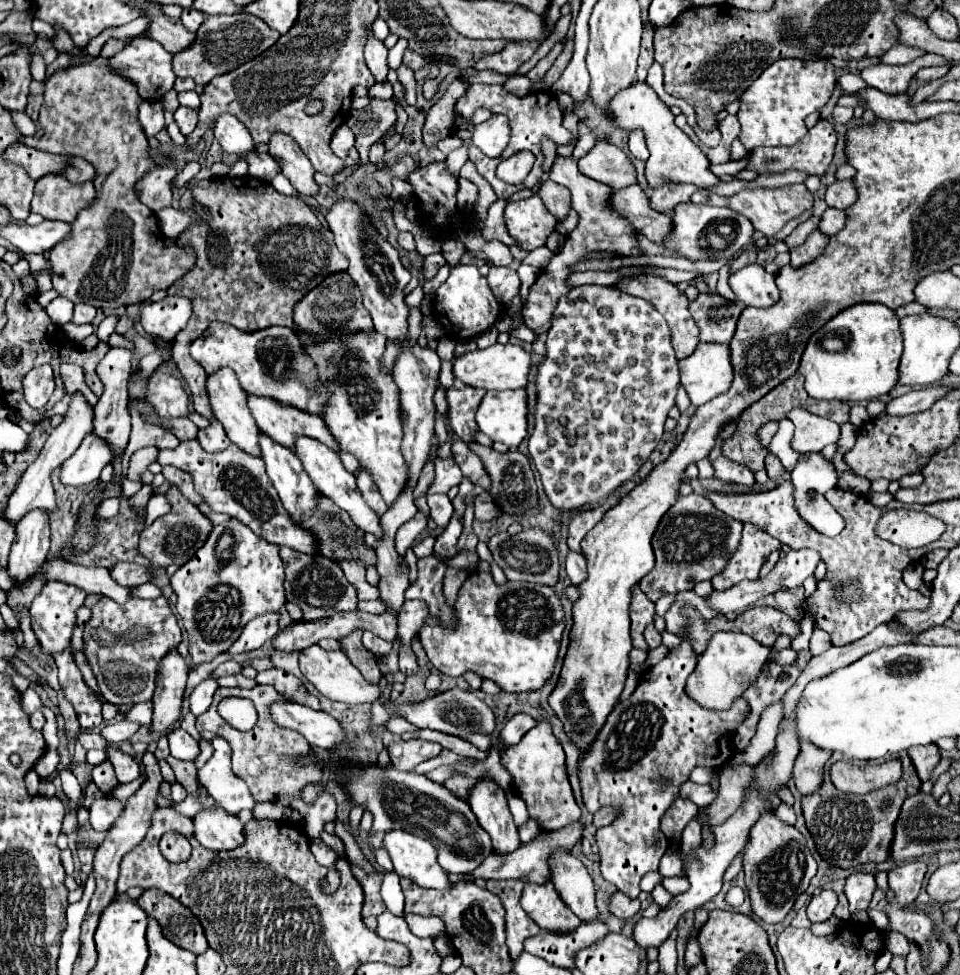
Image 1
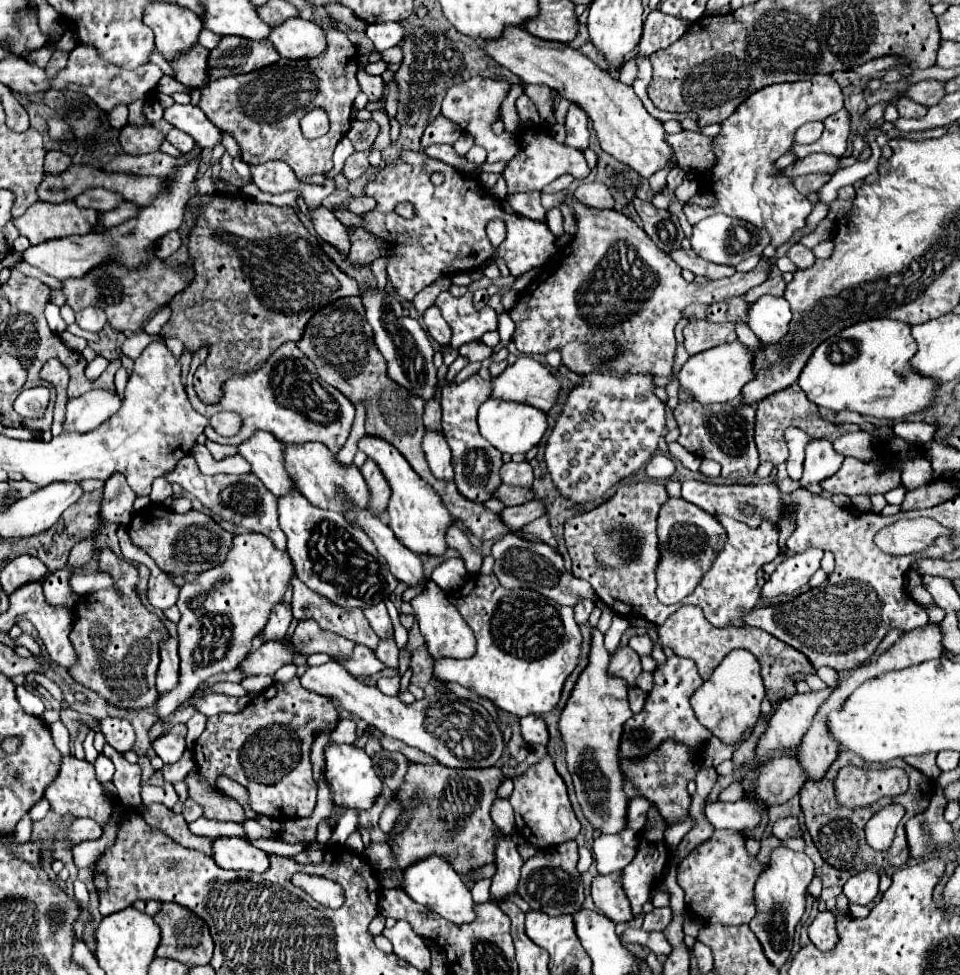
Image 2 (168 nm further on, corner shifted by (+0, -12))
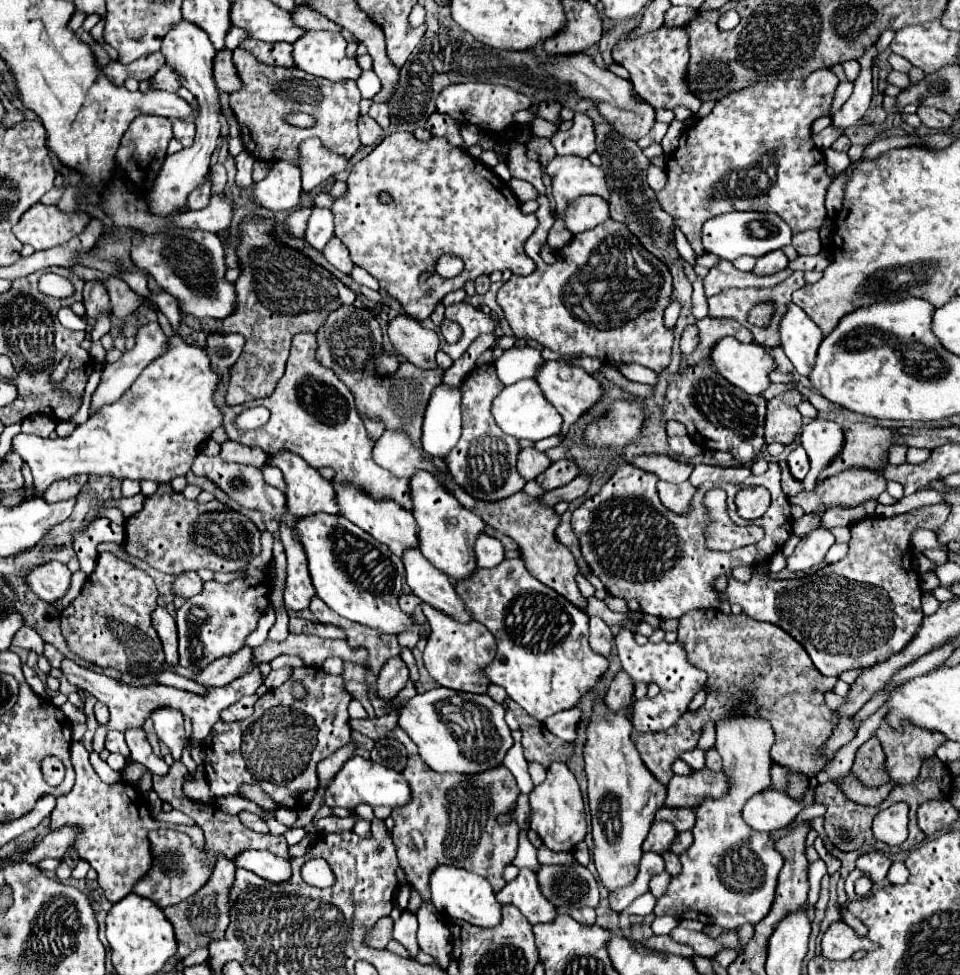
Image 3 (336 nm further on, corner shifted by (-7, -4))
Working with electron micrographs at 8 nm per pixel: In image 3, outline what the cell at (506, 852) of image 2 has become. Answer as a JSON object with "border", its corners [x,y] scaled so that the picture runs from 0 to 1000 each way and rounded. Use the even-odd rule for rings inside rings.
{"border":[[[544,891],[535,904],[527,906],[517,916],[517,922],[523,928],[538,928],[554,949],[558,949],[558,945],[575,945],[575,941],[579,941],[579,932],[560,912],[558,895],[554,891]]]}

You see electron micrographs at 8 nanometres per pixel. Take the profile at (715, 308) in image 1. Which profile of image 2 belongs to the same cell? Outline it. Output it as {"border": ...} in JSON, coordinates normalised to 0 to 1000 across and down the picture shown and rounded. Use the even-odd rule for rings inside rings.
{"border":[[[736,327],[720,329],[711,337],[711,344],[714,344],[714,360],[718,364],[726,364],[741,356],[768,350],[764,331],[739,331]]]}

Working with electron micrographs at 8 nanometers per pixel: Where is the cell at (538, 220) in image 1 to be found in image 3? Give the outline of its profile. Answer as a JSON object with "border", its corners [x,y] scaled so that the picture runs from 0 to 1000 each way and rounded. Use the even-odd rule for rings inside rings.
{"border":[[[423,134],[400,141],[400,145],[385,159],[367,171],[363,182],[363,198],[348,206],[346,218],[350,243],[358,247],[367,268],[390,282],[396,294],[419,311],[421,321],[438,329],[448,325],[452,313],[467,298],[483,294],[488,286],[494,288],[498,282],[510,282],[527,276],[531,276],[535,282],[552,282],[558,276],[556,268],[546,257],[546,249],[560,233],[558,221],[546,221],[527,186],[523,186],[513,173],[490,161],[485,155],[471,151],[463,141],[435,145]],[[396,196],[404,196],[408,206],[398,210],[394,206]],[[460,259],[479,264],[483,268],[483,278],[471,286],[460,286],[452,278]],[[440,280],[448,280],[448,284],[444,290],[435,292],[435,284]]]}

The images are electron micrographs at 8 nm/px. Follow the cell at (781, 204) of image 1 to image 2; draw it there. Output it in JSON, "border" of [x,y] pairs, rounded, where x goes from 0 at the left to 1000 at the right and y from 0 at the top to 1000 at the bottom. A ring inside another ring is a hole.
{"border":[[[851,77],[843,83],[801,87],[793,95],[784,95],[768,110],[764,120],[751,124],[749,138],[743,141],[745,169],[730,177],[726,184],[730,188],[741,188],[739,198],[745,202],[743,212],[728,212],[724,208],[714,208],[711,216],[720,231],[730,225],[753,218],[766,225],[776,225],[803,241],[803,251],[814,253],[820,249],[828,237],[836,235],[841,223],[847,214],[841,200],[834,200],[826,184],[811,177],[807,165],[820,157],[826,149],[828,134],[843,124],[859,124],[866,116],[878,110],[878,95],[866,77]]]}

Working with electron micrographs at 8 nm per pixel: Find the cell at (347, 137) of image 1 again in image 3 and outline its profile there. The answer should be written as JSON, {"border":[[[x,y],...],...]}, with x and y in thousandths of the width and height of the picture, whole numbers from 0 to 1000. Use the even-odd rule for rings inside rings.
{"border":[[[325,212],[323,214],[310,214],[300,223],[300,237],[308,243],[315,243],[319,237],[319,229],[321,229],[321,221],[325,221]]]}

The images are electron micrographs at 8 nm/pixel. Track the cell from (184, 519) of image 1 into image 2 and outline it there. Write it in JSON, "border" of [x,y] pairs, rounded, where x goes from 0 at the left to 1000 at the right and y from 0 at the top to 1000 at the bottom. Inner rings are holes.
{"border":[[[157,516],[151,522],[143,524],[139,528],[139,534],[132,538],[132,547],[136,557],[147,561],[174,590],[211,588],[214,584],[222,584],[234,575],[236,565],[243,557],[243,547],[230,543],[214,526],[197,524],[186,528],[166,516]]]}

